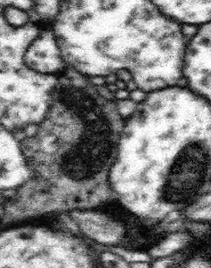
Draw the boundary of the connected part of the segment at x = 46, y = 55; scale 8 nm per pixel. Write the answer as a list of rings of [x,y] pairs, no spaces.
[[[49,25],[43,27],[35,42],[29,46],[24,62],[28,68],[39,73],[58,74],[65,68],[57,39]]]

